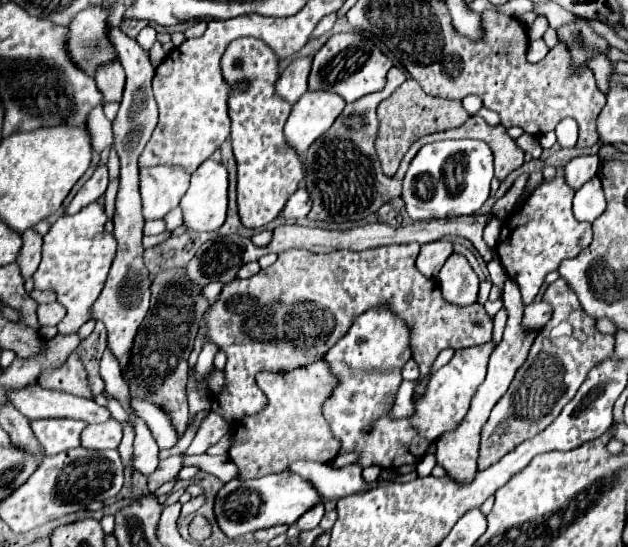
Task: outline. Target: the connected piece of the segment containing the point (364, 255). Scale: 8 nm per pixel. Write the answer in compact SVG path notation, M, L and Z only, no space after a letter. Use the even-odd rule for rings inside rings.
M419 243L375 247L371 251L361 251L361 253L333 251L325 255L317 255L303 249L291 249L291 251L279 253L277 261L271 267L261 269L257 275L227 283L221 291L219 301L205 315L209 339L227 353L227 365L225 365L227 387L219 397L213 399L211 409L223 415L229 423L239 421L243 415L257 413L267 403L267 397L255 385L255 375L259 371L265 369L273 373L283 373L321 359L335 345L335 341L339 341L347 333L351 323L361 313L377 305L389 305L399 317L403 317L411 325L413 359L419 363L419 369L421 369L419 381L429 379L431 367L443 349L447 347L461 349L461 347L473 347L473 345L483 345L491 341L493 317L487 315L483 305L459 307L459 305L447 303L441 295L437 281L423 277L423 273L419 273L419 269L415 267L417 253L419 253Z

